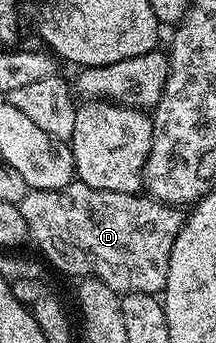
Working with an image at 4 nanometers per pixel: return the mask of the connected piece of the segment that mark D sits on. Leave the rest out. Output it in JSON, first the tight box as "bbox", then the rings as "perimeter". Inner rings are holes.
{"bbox":[18,180,185,296],"perimeter":[[[73,180],[65,188],[56,190],[28,189],[27,195],[18,206],[21,215],[25,216],[30,241],[35,242],[36,248],[44,254],[42,257],[51,266],[55,265],[61,273],[100,278],[121,296],[162,293],[165,280],[168,279],[173,240],[180,234],[185,221],[184,211],[180,207],[157,201],[143,192],[109,192],[101,188],[89,188],[89,184],[78,180]]]}

